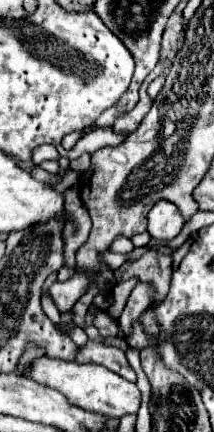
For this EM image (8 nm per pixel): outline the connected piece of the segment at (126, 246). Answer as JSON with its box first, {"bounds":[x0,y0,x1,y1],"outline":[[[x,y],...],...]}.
{"bounds":[110,236,134,254],"outline":[[[118,236],[118,238],[110,244],[110,252],[128,254],[128,252],[132,252],[132,250],[134,250],[134,246],[132,246],[132,242],[130,242],[126,236]]]}

